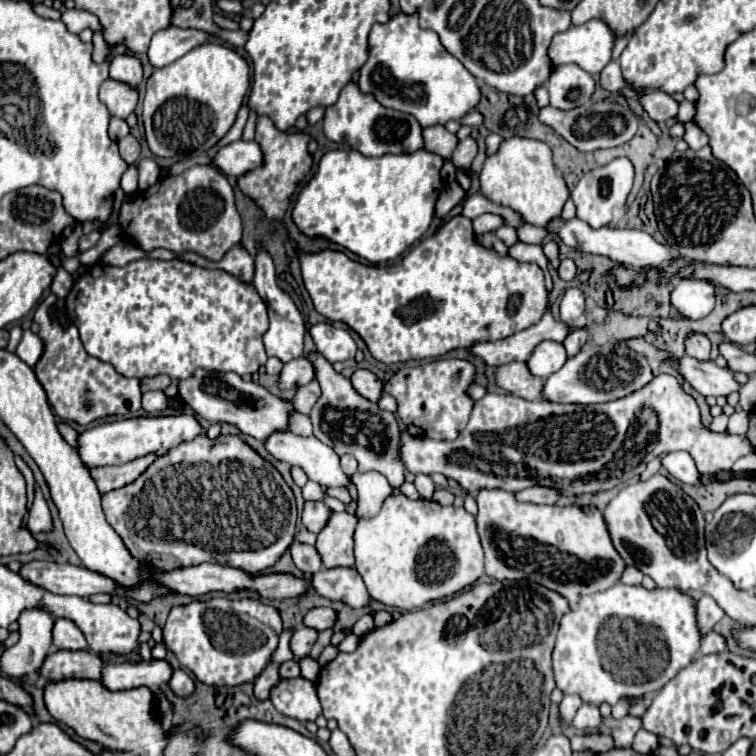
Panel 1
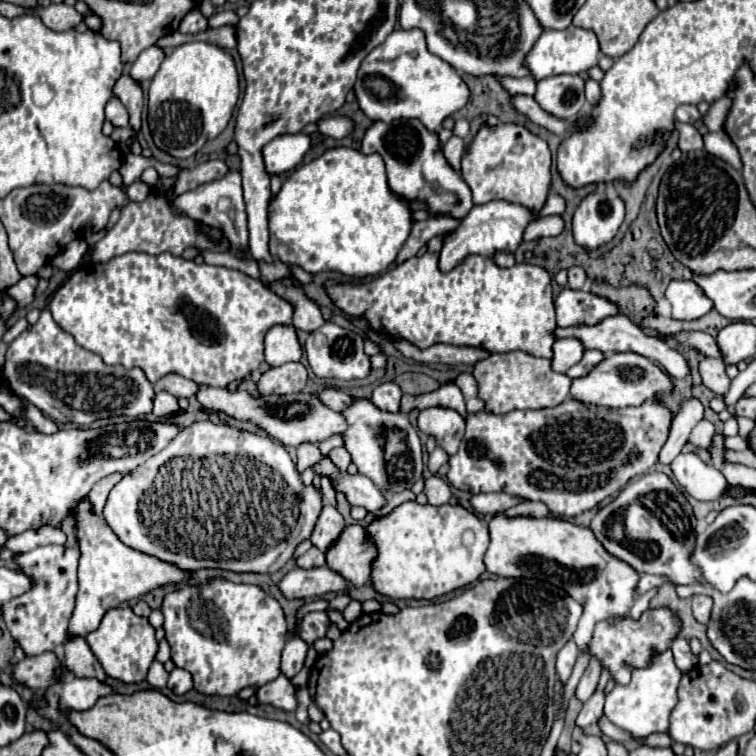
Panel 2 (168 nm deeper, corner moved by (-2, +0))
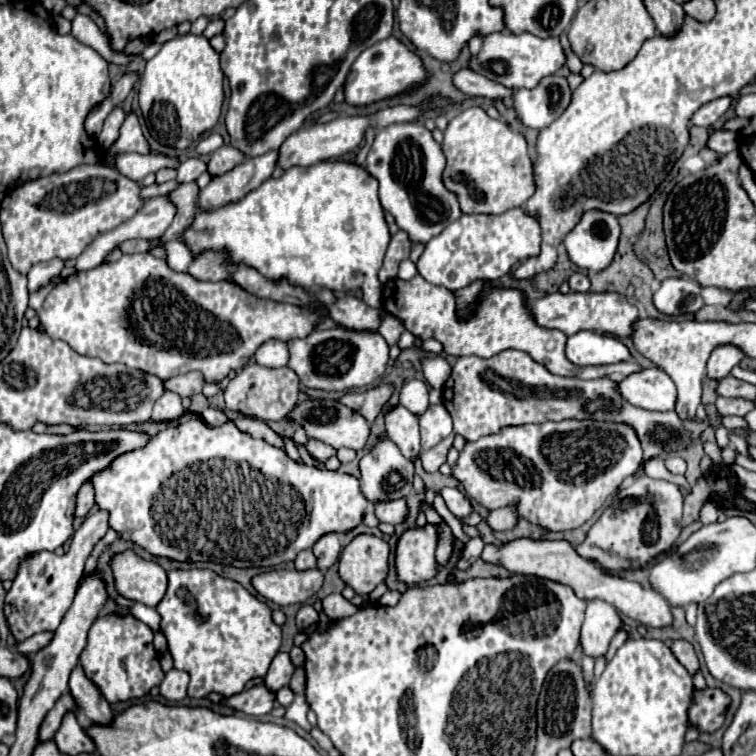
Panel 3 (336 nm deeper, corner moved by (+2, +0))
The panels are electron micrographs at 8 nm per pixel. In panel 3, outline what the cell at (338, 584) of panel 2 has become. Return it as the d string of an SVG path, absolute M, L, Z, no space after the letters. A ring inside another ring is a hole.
M280 569L260 573L252 579L254 589L268 601L278 605L304 603L322 587L322 571L320 569Z

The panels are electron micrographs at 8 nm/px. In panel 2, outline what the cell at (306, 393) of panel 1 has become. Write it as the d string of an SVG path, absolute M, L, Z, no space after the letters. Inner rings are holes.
M324 389L318 393L318 399L334 411L342 411L352 403L352 397L346 395L344 391L338 391L338 389Z

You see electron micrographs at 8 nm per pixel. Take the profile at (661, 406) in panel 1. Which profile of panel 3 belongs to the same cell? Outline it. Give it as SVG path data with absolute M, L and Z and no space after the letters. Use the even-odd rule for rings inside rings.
M548 421L542 425L506 427L498 435L466 443L452 475L464 485L466 495L488 511L516 507L520 519L550 531L570 531L584 525L640 463L642 447L634 429L628 425L602 421Z

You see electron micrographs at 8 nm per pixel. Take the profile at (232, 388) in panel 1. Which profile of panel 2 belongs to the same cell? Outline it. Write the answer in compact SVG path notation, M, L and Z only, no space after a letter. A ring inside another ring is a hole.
M202 387L196 393L198 403L206 411L222 411L232 419L238 421L250 421L258 429L266 431L272 439L278 439L282 445L294 445L300 443L318 443L330 435L338 435L346 429L346 421L340 413L328 409L320 403L316 395L306 393L292 393L292 395L278 395L278 397L258 397L248 391L230 391L228 387Z

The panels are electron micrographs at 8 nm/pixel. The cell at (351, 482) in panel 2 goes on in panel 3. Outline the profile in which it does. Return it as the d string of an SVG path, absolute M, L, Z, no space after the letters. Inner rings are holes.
M398 499L398 501L388 501L388 503L376 503L376 517L382 523L392 523L392 525L400 525L406 521L408 517L408 503L406 499Z

